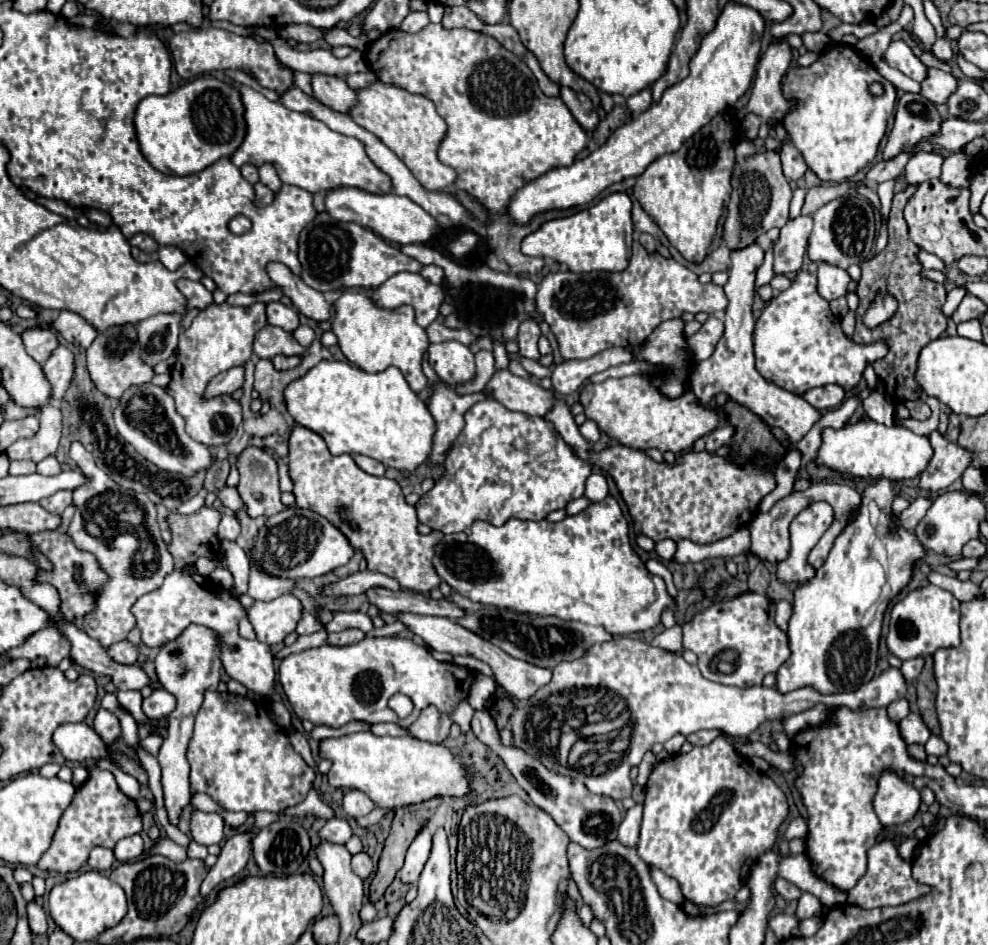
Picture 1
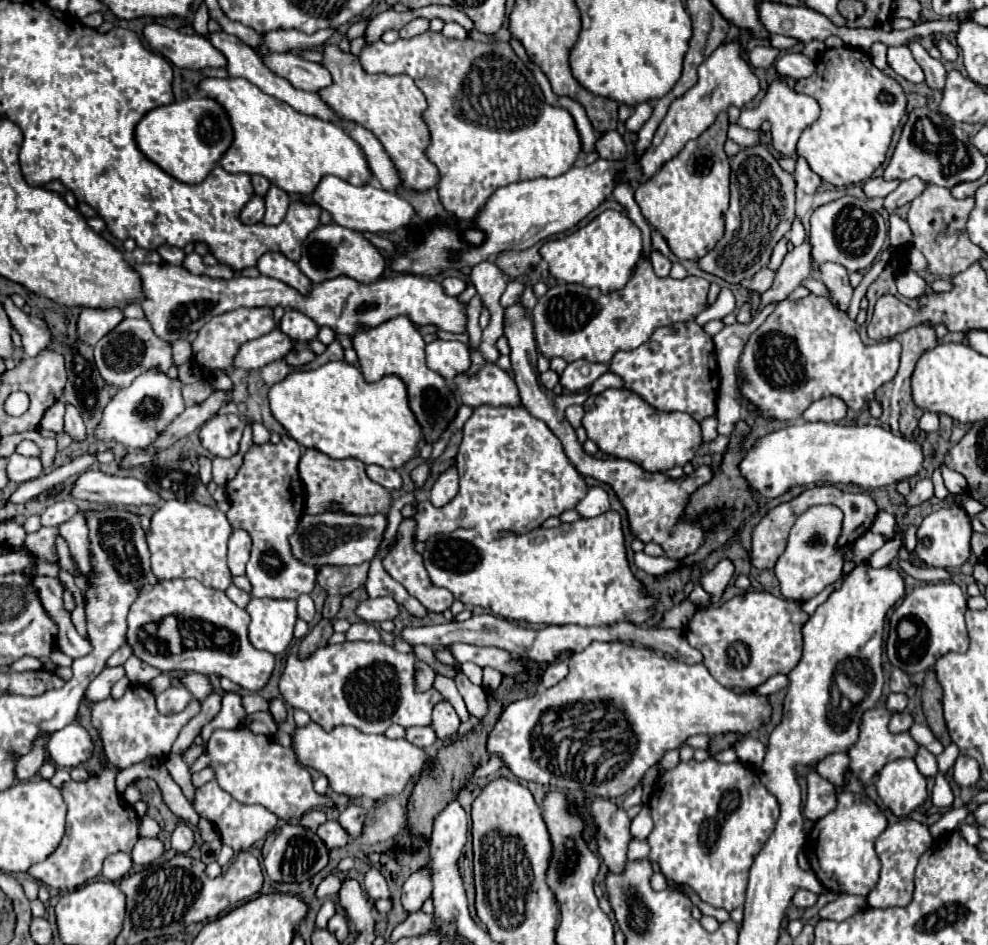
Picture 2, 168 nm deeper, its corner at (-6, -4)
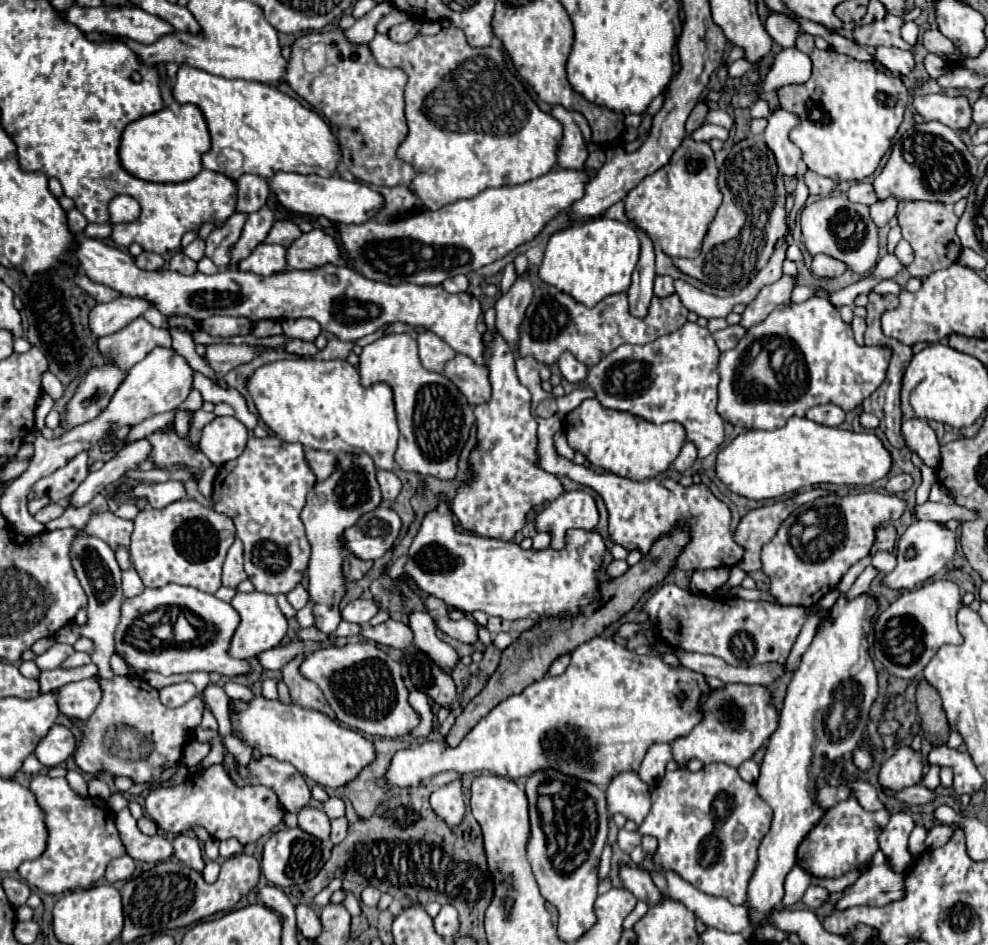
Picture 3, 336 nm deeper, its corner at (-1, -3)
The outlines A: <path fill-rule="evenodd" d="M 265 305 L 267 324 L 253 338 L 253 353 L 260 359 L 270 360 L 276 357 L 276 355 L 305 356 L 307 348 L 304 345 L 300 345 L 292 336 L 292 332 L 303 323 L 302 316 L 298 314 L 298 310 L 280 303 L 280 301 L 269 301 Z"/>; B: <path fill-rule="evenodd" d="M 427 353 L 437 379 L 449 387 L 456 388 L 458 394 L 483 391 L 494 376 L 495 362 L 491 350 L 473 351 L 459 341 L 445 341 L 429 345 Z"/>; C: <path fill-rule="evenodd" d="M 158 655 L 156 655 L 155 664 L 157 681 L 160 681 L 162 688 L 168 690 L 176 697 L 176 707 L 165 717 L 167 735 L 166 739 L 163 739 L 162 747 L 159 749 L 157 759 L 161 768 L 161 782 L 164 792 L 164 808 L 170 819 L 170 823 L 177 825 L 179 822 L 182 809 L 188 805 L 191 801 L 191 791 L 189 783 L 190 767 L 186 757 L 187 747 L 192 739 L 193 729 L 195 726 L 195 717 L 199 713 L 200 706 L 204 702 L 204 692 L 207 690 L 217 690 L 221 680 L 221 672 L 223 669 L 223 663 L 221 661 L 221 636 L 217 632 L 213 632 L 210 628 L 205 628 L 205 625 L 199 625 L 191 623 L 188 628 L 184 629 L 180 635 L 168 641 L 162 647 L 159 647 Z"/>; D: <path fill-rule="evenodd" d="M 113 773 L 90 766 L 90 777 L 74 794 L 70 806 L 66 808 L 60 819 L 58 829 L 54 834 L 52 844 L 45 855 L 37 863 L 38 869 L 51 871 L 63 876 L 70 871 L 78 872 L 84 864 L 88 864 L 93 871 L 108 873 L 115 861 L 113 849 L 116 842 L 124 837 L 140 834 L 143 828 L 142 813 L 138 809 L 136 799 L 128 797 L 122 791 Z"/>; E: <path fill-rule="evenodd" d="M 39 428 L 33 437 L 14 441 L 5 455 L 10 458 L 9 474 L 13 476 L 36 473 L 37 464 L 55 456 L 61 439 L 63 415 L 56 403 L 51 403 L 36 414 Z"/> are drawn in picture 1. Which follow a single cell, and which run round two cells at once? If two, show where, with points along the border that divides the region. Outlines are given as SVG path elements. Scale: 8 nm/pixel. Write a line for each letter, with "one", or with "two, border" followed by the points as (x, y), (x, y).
A: two, border (267, 324), (280, 326), (291, 333)
B: two, border (475, 351), (475, 376), (472, 380), (457, 384), (454, 387)
C: one
D: two, border (112, 850), (102, 845), (96, 845), (90, 851), (86, 859), (87, 862)
E: two, border (10, 460), (29, 459), (36, 464)

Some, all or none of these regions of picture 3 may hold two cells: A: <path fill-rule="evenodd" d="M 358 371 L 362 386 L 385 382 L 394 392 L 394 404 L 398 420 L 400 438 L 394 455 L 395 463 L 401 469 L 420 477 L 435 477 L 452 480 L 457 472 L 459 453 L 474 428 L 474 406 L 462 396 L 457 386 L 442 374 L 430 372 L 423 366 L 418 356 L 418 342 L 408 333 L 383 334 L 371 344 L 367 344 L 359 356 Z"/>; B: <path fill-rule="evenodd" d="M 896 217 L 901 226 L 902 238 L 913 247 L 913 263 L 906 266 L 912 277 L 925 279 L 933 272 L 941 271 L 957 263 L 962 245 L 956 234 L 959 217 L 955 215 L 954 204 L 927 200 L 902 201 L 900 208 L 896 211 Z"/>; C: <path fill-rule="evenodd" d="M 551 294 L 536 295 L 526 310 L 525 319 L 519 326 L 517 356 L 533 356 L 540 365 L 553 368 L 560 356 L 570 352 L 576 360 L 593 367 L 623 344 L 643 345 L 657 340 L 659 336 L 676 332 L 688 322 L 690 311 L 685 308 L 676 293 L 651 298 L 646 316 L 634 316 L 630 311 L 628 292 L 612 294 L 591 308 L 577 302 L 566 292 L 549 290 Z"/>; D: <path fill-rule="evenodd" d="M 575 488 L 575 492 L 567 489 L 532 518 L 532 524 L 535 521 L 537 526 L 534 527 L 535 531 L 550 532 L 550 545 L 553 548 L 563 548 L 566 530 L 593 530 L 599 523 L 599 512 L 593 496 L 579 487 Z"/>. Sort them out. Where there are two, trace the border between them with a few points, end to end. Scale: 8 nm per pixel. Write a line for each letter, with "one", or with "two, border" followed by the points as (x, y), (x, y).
A: one
B: one
C: one
D: one

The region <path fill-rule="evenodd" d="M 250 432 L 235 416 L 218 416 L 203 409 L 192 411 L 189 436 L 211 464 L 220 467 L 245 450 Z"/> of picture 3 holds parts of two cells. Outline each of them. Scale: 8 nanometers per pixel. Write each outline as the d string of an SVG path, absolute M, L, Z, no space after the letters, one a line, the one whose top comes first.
M199 409L197 411L192 411L192 419L190 421L190 428L189 428L189 436L190 441L198 445L201 429L215 419L216 415L214 412L207 412L203 409Z
M218 416L201 429L198 450L220 467L245 450L250 432L235 416Z

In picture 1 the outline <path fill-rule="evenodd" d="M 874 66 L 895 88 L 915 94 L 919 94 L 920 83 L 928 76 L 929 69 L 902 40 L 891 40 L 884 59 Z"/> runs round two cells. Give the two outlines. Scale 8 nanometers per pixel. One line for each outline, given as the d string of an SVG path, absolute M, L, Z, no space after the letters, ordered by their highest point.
M891 40L883 61L893 69L898 69L903 76L908 76L918 83L928 76L929 67L926 67L920 58L912 53L912 48L902 40Z
M882 60L874 66L876 71L878 71L882 77L885 77L887 81L890 81L895 88L903 89L904 92L919 94L921 90L920 83L908 76L903 76L898 69L893 69L886 61Z

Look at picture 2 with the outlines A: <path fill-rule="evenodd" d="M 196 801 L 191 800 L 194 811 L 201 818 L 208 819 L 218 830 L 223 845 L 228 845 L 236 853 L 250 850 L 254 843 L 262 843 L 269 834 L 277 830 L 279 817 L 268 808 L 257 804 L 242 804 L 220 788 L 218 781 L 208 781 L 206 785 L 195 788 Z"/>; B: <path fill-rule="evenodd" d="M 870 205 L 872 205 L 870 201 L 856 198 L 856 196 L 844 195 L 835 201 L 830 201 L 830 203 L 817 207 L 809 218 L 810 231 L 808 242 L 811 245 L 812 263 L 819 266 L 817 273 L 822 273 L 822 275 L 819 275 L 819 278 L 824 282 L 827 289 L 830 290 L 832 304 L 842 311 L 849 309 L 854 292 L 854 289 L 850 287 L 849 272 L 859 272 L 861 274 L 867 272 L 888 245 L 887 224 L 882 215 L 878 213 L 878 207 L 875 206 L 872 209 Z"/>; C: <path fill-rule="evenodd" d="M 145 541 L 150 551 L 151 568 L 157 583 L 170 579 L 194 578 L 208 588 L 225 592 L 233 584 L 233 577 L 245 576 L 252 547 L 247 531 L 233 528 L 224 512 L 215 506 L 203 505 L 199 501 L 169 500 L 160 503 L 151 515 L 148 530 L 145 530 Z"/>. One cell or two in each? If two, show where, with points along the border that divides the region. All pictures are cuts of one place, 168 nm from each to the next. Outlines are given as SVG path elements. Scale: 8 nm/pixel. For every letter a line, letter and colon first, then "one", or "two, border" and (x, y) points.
A: one
B: two, border (819, 266), (823, 262), (832, 261), (838, 262), (849, 271)
C: two, border (233, 528), (226, 546), (226, 563), (229, 572), (233, 576)

